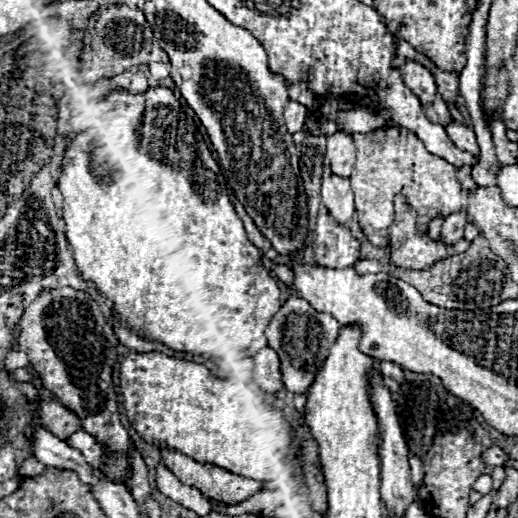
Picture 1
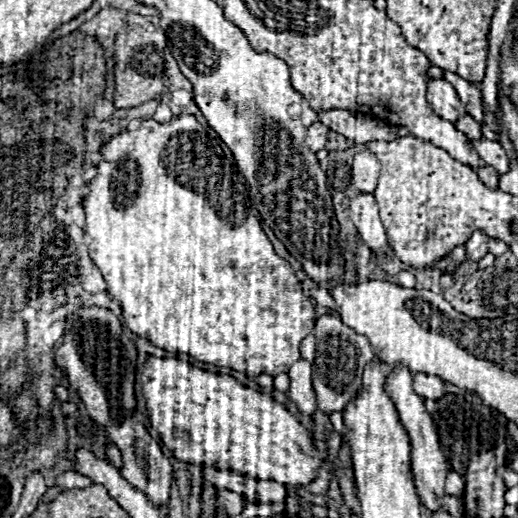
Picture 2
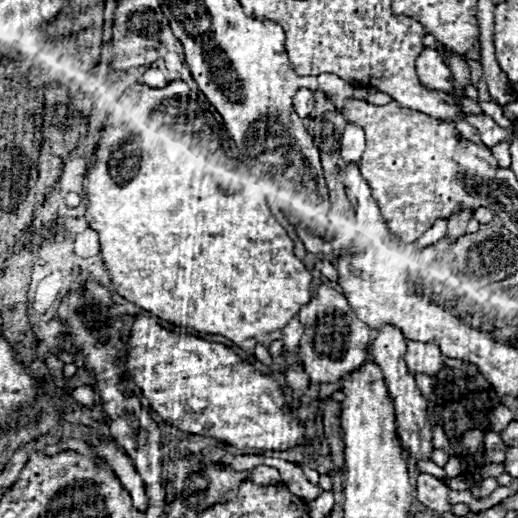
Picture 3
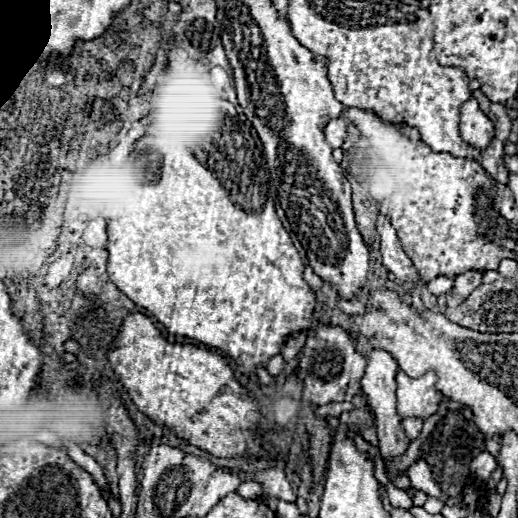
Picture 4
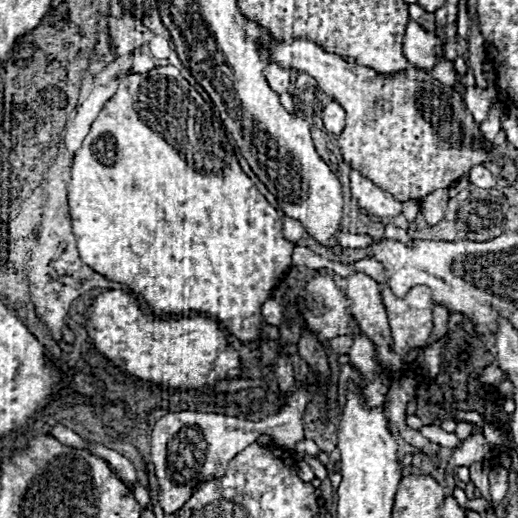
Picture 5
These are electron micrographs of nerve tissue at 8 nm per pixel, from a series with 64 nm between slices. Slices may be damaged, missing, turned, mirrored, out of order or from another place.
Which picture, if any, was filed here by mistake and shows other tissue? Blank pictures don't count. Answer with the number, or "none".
none

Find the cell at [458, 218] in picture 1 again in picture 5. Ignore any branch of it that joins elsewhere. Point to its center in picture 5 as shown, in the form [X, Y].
[436, 203]

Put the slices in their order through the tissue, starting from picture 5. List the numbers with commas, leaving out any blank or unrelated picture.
5, 4, 3, 2, 1

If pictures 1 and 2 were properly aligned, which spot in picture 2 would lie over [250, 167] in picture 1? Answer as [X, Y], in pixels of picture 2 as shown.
[275, 183]

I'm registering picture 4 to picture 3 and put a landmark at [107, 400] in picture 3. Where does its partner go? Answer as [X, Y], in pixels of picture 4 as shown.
[96, 393]

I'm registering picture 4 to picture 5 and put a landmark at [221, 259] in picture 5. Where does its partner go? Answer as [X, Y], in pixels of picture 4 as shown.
[242, 302]

